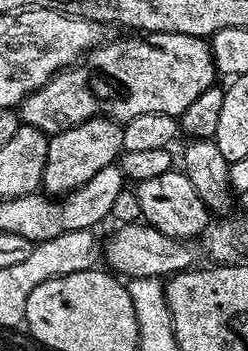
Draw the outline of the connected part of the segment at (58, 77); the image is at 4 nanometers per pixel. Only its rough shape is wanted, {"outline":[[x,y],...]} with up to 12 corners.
{"outline":[[203,37],[103,42],[25,96],[53,134],[178,118],[215,87]]}

